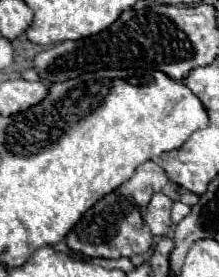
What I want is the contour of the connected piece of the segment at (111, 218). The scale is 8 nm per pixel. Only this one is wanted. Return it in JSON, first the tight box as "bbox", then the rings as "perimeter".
{"bbox":[66,160,200,258],"perimeter":[[[148,160],[144,164],[140,164],[134,172],[134,176],[124,182],[120,188],[116,188],[114,192],[106,194],[102,200],[98,200],[82,218],[80,222],[70,230],[66,244],[72,250],[78,250],[90,258],[130,258],[134,254],[146,254],[150,252],[152,246],[152,232],[146,226],[142,214],[146,204],[150,202],[152,194],[162,192],[166,196],[170,196],[172,200],[180,200],[188,206],[194,206],[200,196],[196,196],[194,192],[186,190],[186,188],[178,188],[178,184],[174,184],[162,166],[158,166],[156,162]]]}

